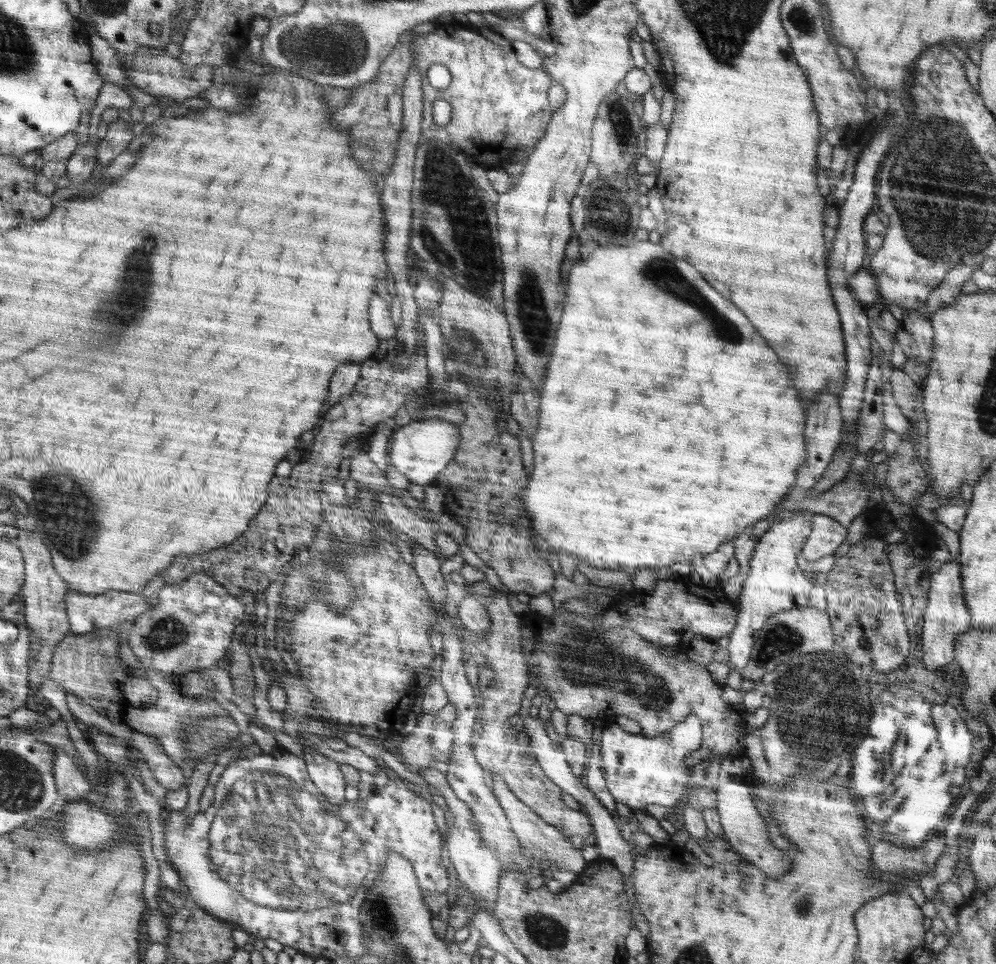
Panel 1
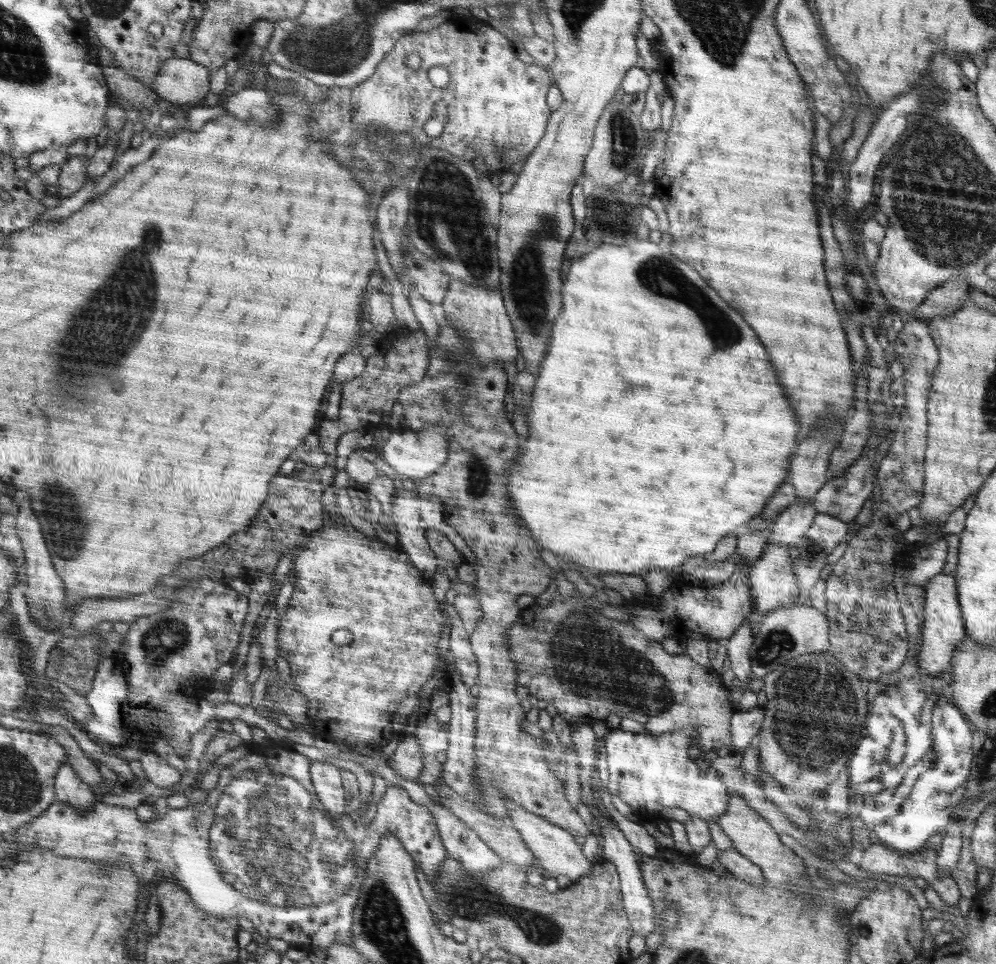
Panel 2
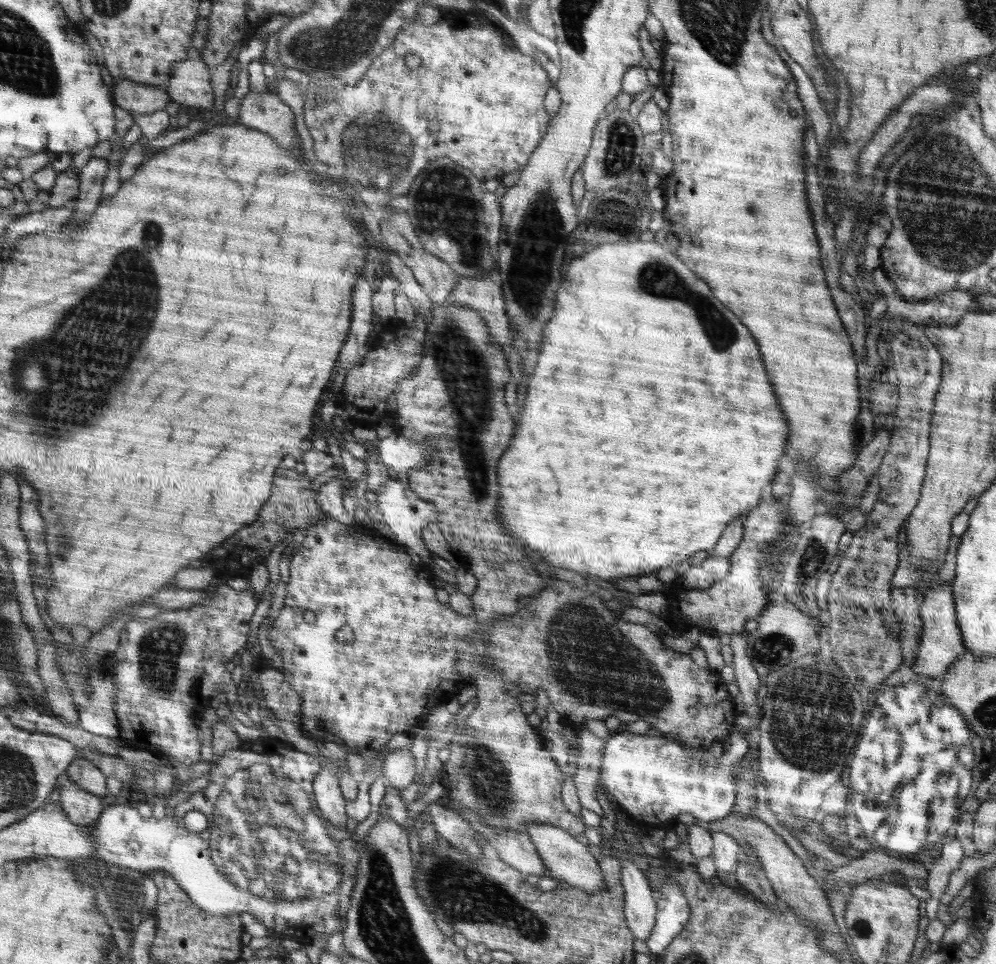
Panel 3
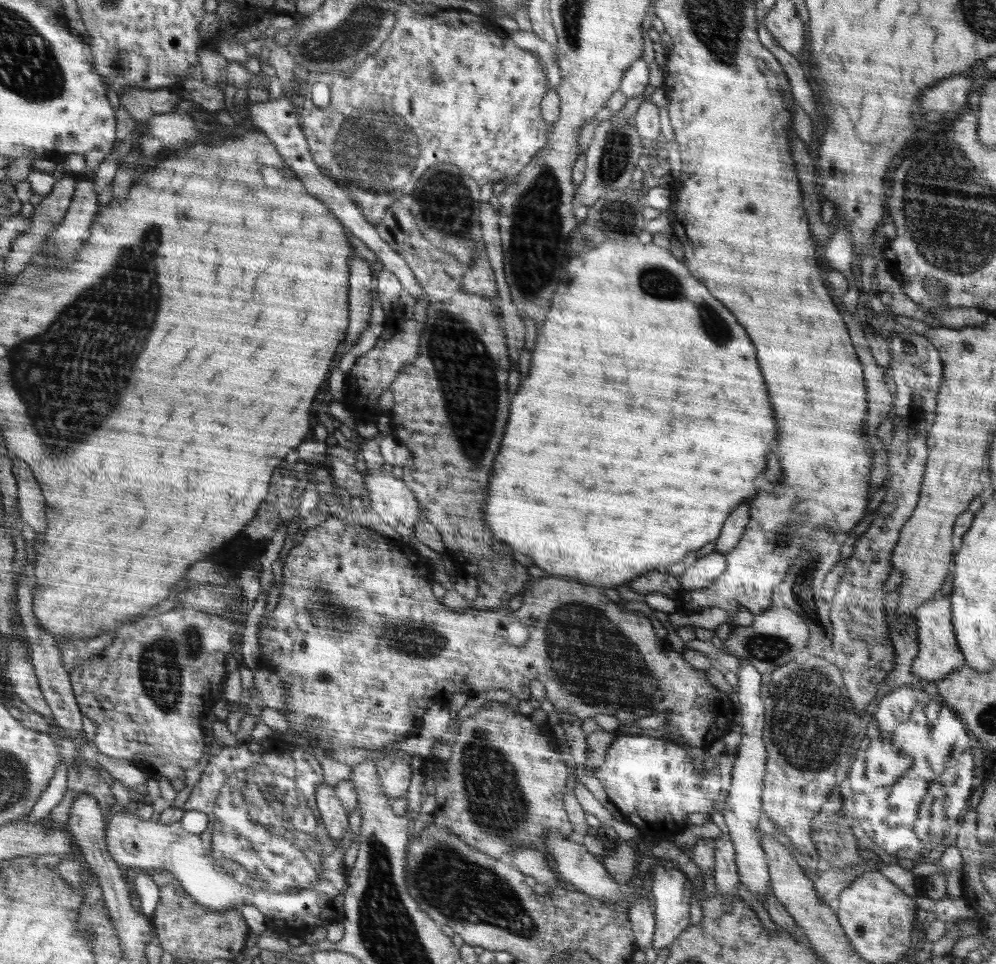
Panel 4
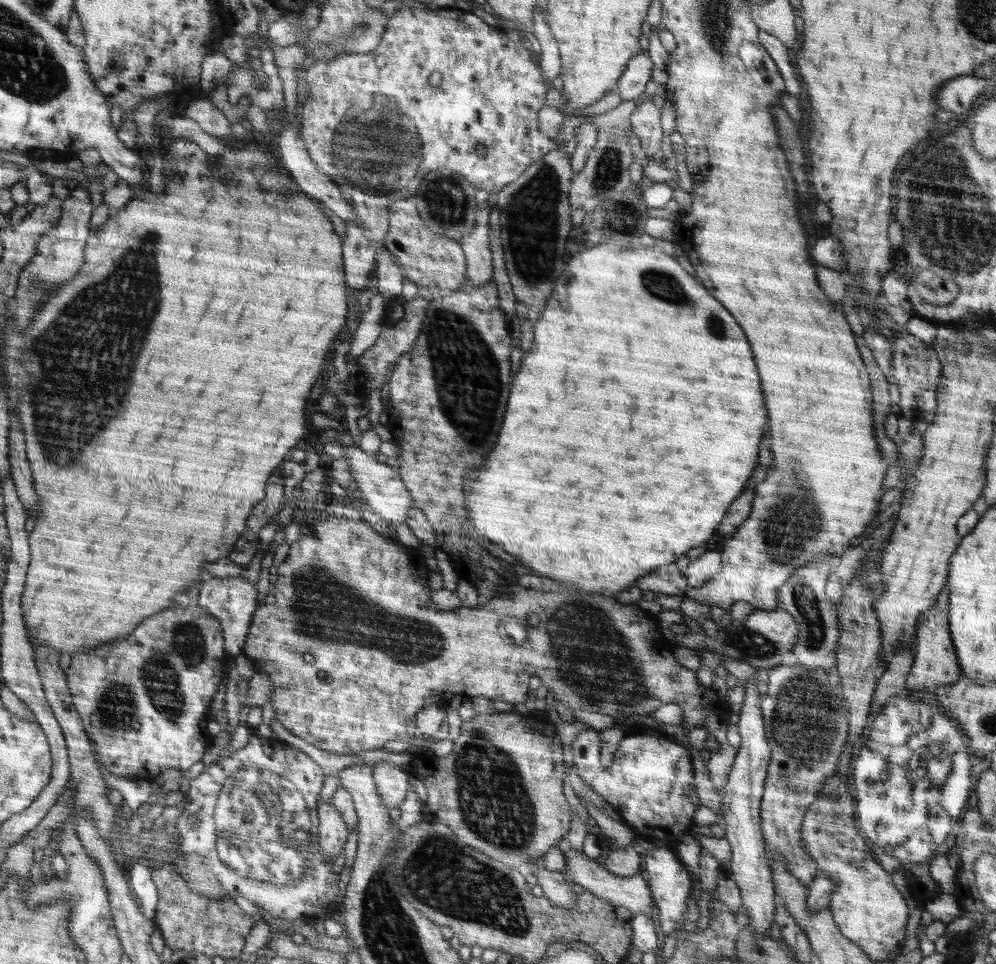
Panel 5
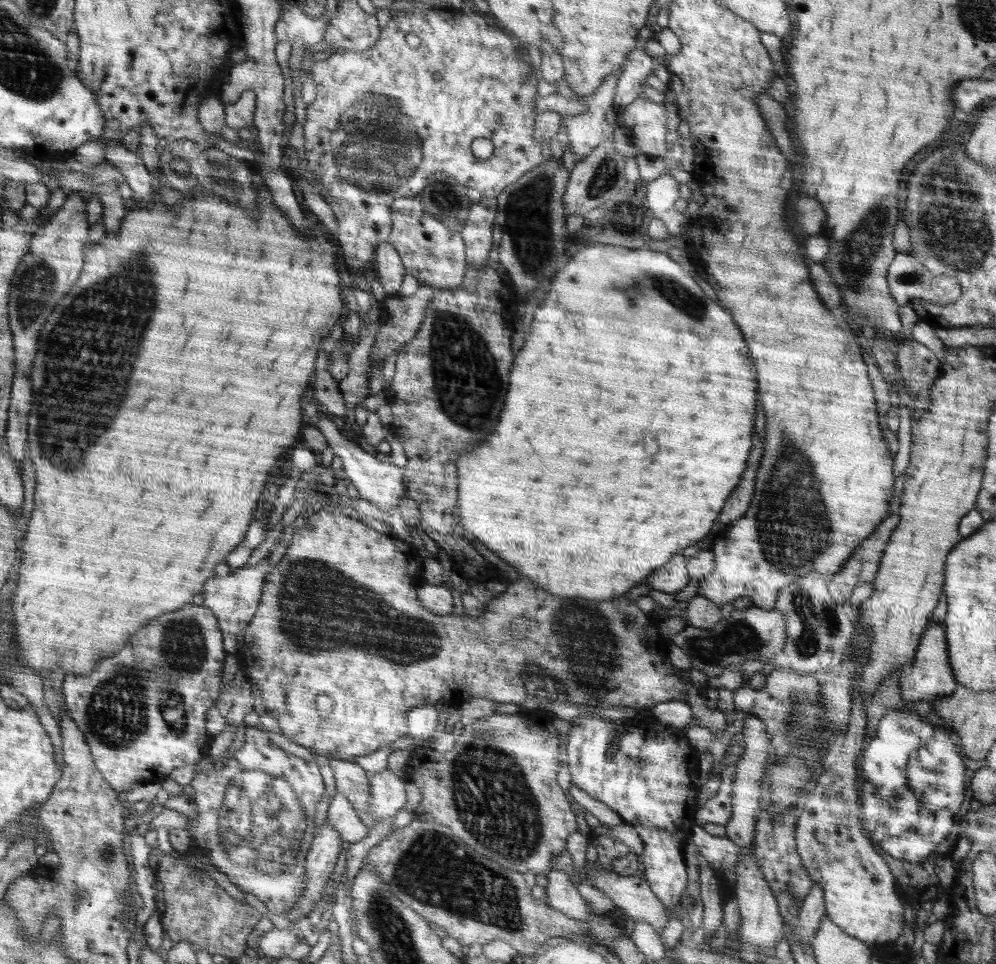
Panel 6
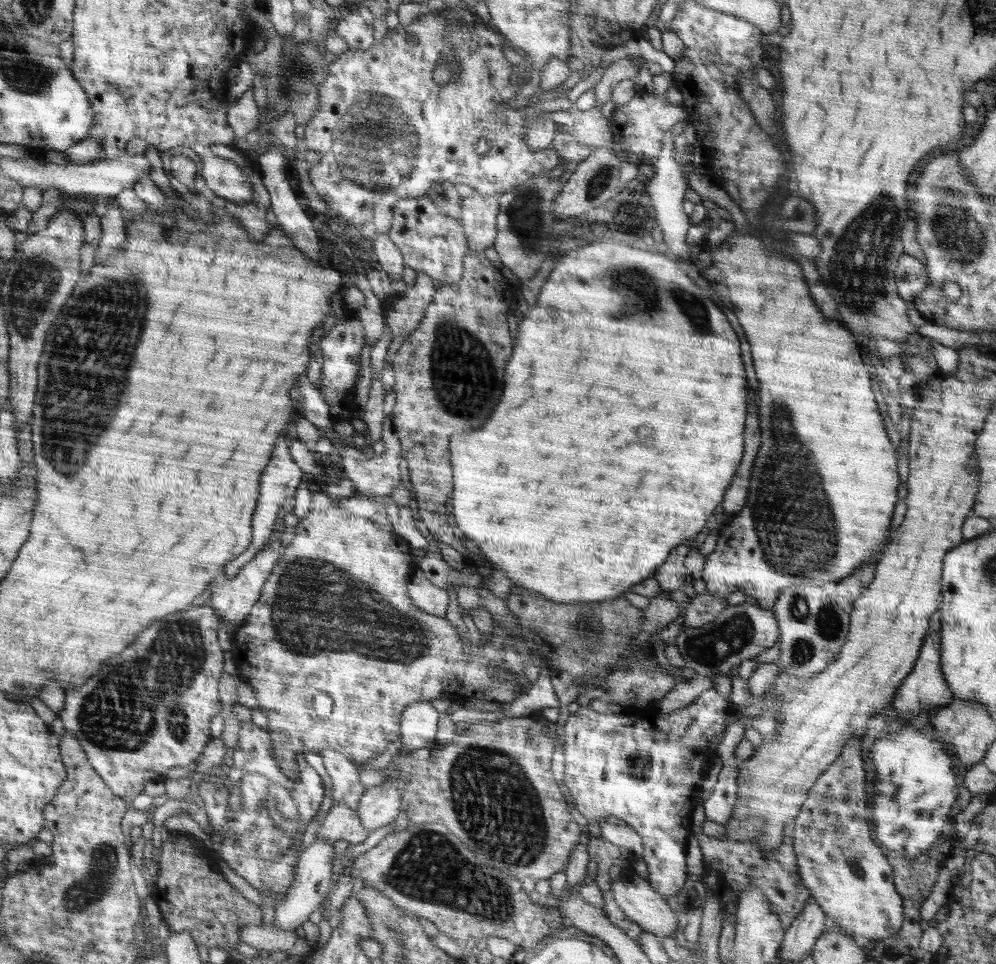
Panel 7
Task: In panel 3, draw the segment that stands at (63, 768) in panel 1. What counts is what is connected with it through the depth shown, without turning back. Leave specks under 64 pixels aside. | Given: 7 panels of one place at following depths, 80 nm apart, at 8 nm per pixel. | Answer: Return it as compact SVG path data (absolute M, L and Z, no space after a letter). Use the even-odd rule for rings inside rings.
M66 779L64 784L60 784L60 800L58 801L66 816L74 826L80 826L82 832L88 828L92 830L98 824L100 813L103 812L103 806L100 798L80 786L72 784Z

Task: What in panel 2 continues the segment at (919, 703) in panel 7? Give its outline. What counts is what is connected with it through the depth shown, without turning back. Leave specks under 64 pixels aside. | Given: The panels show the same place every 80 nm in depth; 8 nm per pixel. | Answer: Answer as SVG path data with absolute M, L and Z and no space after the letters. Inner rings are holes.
M938 573L926 584L925 609L922 610L922 650L919 667L928 675L941 675L950 669L953 656L967 632L957 598L955 575Z

